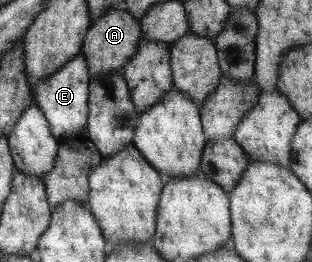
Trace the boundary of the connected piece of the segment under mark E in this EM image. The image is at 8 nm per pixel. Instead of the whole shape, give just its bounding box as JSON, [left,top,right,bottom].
[35,51,89,144]

